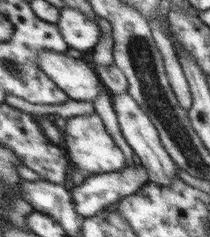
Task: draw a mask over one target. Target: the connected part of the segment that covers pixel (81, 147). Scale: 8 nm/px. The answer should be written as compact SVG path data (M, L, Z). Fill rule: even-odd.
M99 113L80 114L67 121L64 138L68 144L67 153L72 159L73 169L80 170L88 178L103 173L121 172L128 167L129 157L117 144L112 133L108 131L108 127Z

